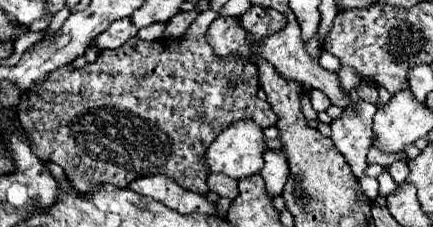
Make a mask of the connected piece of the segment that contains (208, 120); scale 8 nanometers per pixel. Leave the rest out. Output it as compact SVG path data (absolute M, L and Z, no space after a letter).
M182 36L180 40L172 40L172 38L164 38L164 40L154 40L154 42L144 42L140 38L132 38L128 40L128 44L116 48L116 50L108 50L108 52L100 52L94 64L88 64L84 68L58 68L56 72L52 72L52 76L48 76L48 80L40 80L40 84L36 84L36 92L32 92L32 96L28 96L28 100L18 104L18 118L22 128L28 134L30 140L30 148L32 152L44 160L44 162L56 162L64 168L64 172L70 176L72 184L76 190L80 192L88 192L92 184L96 182L110 182L118 188L126 188L132 180L136 178L144 178L144 176L152 176L152 174L164 174L168 178L172 178L174 182L178 182L182 188L202 194L208 194L208 186L206 186L206 170L202 166L204 160L204 152L208 148L208 144L212 144L212 140L224 132L224 128L228 128L230 124L234 124L236 120L254 120L256 124L260 124L262 128L274 126L276 124L276 114L272 112L272 108L268 106L268 102L258 98L258 68L256 64L248 64L246 60L240 60L238 56L230 56L230 58L220 58L206 42L206 36L194 38L194 36Z

